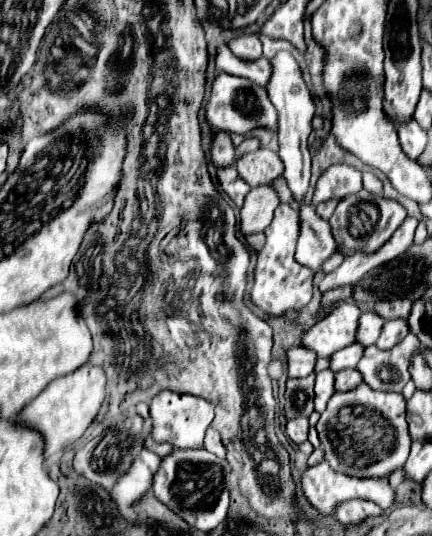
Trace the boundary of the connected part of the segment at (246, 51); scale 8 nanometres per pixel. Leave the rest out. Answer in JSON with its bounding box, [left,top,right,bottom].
[228,34,262,58]

